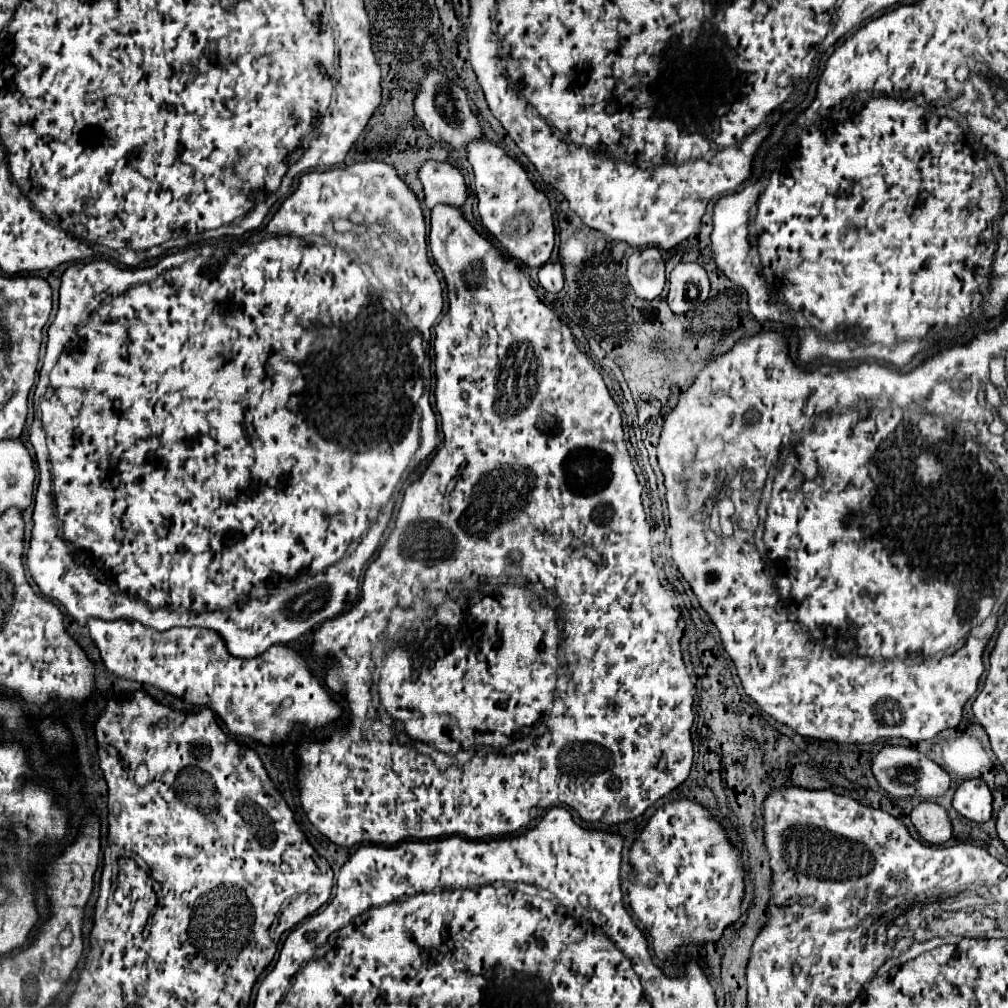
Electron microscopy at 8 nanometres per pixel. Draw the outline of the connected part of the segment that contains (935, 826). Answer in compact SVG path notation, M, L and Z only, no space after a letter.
M920 802L912 814L912 824L928 844L944 844L952 836L952 826L946 810L934 802Z

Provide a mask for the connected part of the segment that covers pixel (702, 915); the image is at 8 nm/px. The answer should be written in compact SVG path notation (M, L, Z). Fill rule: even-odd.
M690 800L666 802L666 804L650 818L650 822L648 822L646 828L642 830L640 838L632 844L632 848L629 848L628 861L624 862L622 860L622 866L623 865L629 865L633 869L633 874L627 888L628 893L623 894L624 907L628 910L628 913L632 916L638 927L642 926L648 930L648 934L650 934L650 938L652 938L652 948L654 948L654 952L656 952L656 956L658 956L660 960L672 958L674 950L680 948L682 944L688 944L688 942L690 942L690 944L700 944L700 946L706 944L706 942L716 942L716 940L722 936L724 928L730 926L732 922L736 922L738 916L740 916L740 900L742 900L742 894L744 894L744 870L742 870L740 860L738 860L738 850L734 850L734 848L730 846L730 842L726 840L726 836L724 836L720 824L714 820L714 816L712 816L706 808L702 808L700 804L696 804L696 802L690 802Z

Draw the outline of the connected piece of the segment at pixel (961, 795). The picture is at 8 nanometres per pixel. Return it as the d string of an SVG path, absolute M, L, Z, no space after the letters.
M964 780L952 802L954 810L972 822L986 822L992 818L992 794L984 780Z

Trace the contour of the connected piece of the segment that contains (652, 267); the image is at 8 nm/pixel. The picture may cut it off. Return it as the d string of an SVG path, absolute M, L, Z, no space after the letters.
M658 248L636 250L628 258L626 276L628 276L628 282L630 282L630 286L638 298L654 300L666 284L664 262L662 262Z

